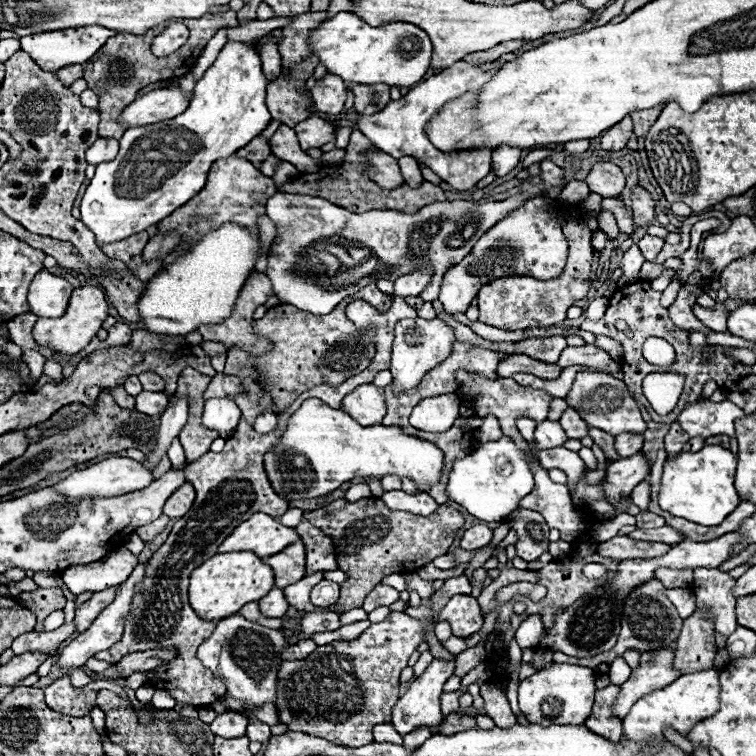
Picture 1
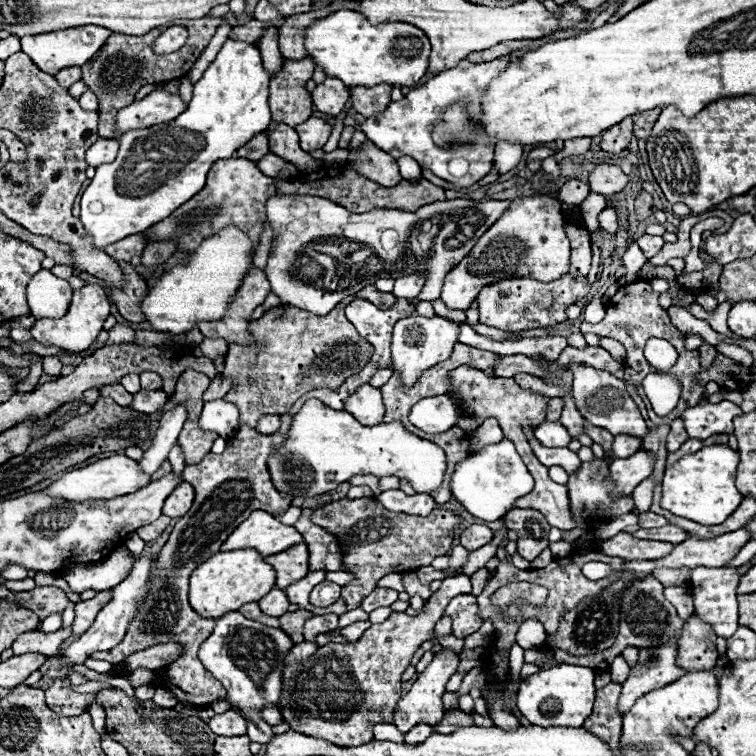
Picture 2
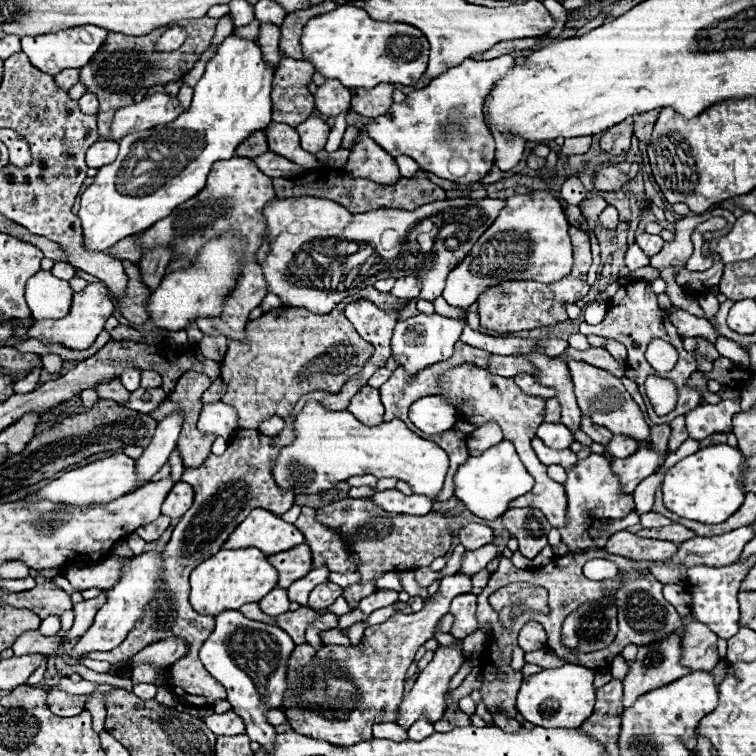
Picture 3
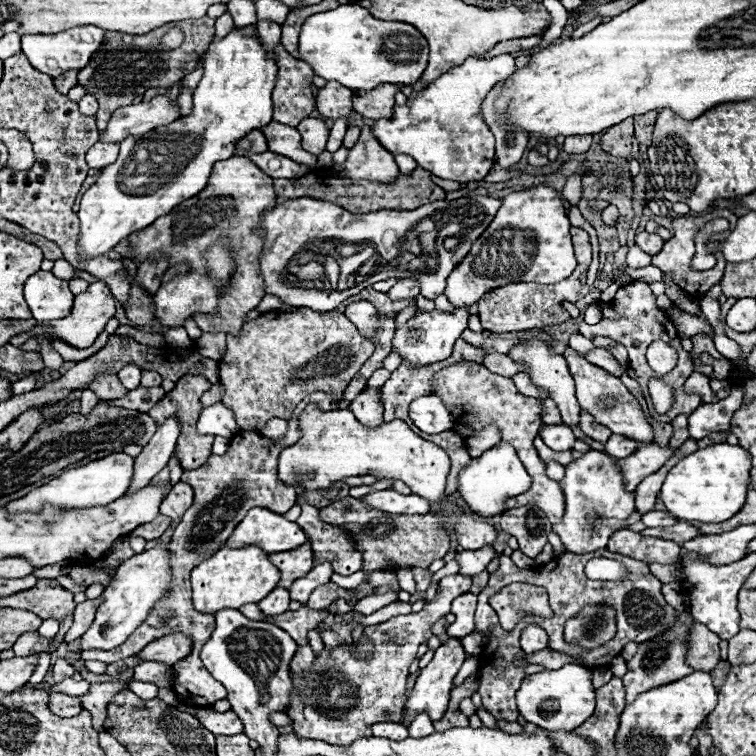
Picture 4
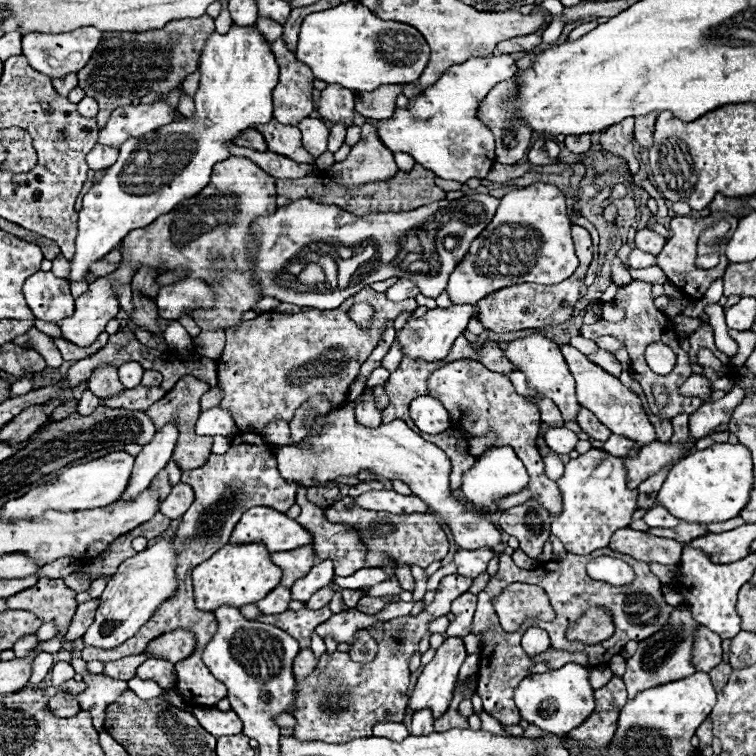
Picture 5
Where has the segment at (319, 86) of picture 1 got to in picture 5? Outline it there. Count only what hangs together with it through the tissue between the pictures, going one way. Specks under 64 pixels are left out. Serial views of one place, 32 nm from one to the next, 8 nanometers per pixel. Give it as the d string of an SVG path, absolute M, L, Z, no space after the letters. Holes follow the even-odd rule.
M328 84L328 88L322 90L318 112L322 114L322 118L334 124L340 122L348 128L354 120L354 94L344 86Z

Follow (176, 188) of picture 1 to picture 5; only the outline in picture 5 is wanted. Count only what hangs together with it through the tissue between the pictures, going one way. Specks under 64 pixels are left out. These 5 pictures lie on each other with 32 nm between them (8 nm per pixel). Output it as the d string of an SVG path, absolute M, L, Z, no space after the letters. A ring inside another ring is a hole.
M232 24L226 34L210 34L202 52L200 52L200 86L194 96L196 102L196 116L194 120L186 118L184 122L172 122L168 126L158 128L156 132L146 134L138 140L128 138L120 146L120 156L114 166L108 168L108 172L100 178L98 184L90 188L90 192L82 200L80 220L78 220L78 236L76 236L76 252L70 260L70 276L68 282L84 282L86 274L90 272L90 266L94 260L104 258L110 250L114 250L128 232L148 226L158 216L170 212L180 204L182 200L198 194L208 182L210 174L216 162L226 160L230 156L228 142L242 130L254 128L256 124L266 124L272 118L272 90L278 82L278 64L270 50L270 44L262 34L256 30L256 26L238 26ZM136 150L148 152L148 162L136 162Z

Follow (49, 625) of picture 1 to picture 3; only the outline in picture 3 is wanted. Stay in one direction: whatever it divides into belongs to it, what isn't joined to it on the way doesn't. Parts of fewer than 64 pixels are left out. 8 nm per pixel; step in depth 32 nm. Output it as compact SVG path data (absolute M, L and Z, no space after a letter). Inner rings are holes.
M48 616L40 624L40 632L44 636L54 636L54 634L58 634L58 630L60 630L60 618L58 616Z

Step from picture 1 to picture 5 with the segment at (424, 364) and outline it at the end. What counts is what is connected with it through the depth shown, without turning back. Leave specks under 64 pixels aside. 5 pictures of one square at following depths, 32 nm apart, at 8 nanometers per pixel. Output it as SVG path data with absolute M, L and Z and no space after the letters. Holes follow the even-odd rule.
M452 304L450 308L434 308L434 310L428 310L422 318L410 320L398 332L398 342L402 346L402 352L414 360L416 358L422 358L428 362L442 360L448 354L452 342L466 330L470 318L474 316L474 308L476 308L474 304Z

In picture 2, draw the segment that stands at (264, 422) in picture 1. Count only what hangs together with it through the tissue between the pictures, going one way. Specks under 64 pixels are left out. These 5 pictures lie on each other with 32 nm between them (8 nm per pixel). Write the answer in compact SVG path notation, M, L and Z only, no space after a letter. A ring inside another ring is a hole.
M264 416L260 422L258 422L258 426L256 426L256 430L260 432L260 434L272 434L272 432L278 432L280 430L280 416Z

